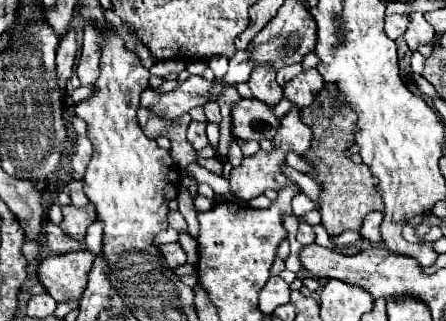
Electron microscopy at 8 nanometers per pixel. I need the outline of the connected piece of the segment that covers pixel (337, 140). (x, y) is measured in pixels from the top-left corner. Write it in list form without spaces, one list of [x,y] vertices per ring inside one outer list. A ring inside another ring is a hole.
[[[326,84],[324,92],[330,98],[332,106],[310,106],[300,112],[300,118],[304,124],[312,128],[314,140],[312,148],[304,154],[308,160],[314,160],[314,170],[310,176],[320,180],[322,192],[320,192],[320,214],[322,214],[322,226],[328,234],[340,234],[344,230],[360,230],[362,238],[370,242],[382,242],[380,236],[380,222],[382,222],[382,210],[384,202],[378,190],[374,188],[376,180],[372,178],[370,170],[364,164],[354,164],[350,158],[344,156],[344,152],[354,144],[354,132],[356,132],[356,112],[340,102],[338,88],[334,84]],[[380,210],[380,212],[372,212]],[[370,212],[370,216],[366,216]],[[364,220],[364,226],[362,226]]]

